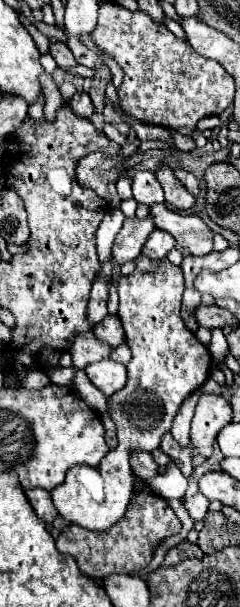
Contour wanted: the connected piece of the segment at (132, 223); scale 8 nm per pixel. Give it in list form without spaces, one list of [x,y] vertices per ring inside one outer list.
[[[127,218],[123,222],[123,228],[119,230],[115,242],[113,242],[113,250],[111,250],[111,262],[113,262],[113,278],[117,278],[121,272],[121,266],[125,262],[135,260],[141,254],[141,248],[145,244],[145,240],[149,238],[149,234],[155,230],[153,226],[153,218]]]

